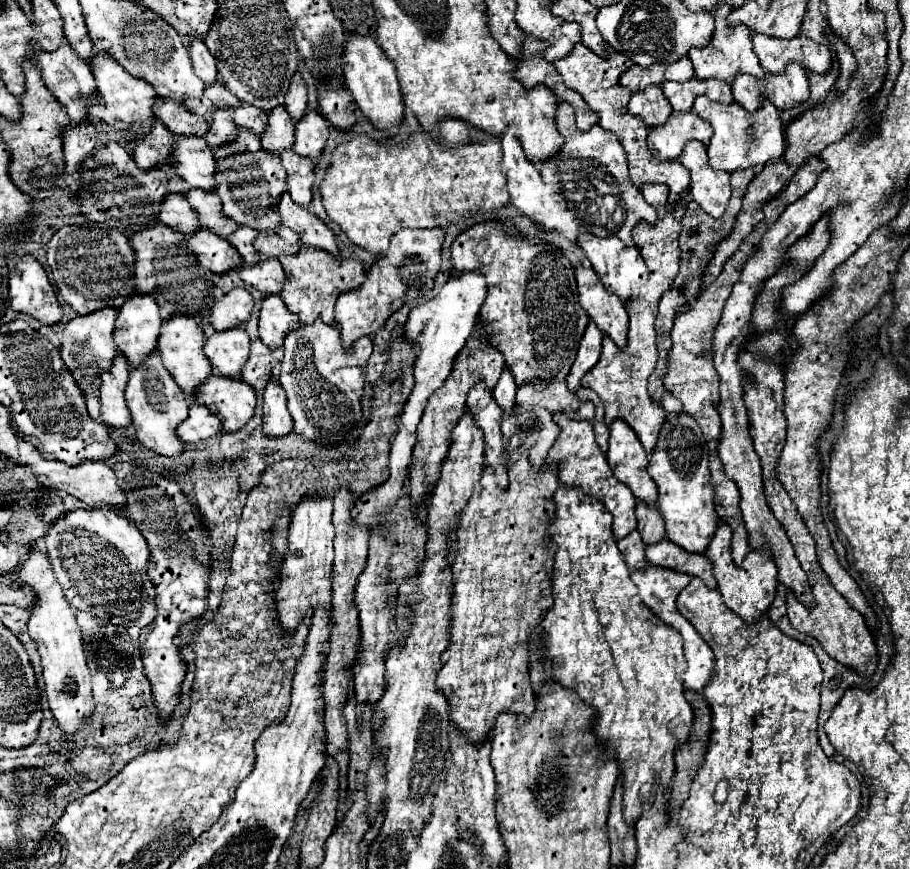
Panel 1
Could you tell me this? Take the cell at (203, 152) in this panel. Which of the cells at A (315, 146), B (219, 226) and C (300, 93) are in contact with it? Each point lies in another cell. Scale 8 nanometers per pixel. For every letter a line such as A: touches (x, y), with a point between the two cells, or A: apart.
A: apart
B: touches (202, 189)
C: apart

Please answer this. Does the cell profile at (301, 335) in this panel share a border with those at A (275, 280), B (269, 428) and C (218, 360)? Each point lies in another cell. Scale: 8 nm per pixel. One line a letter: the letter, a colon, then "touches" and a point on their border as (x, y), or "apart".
A: apart
B: touches (287, 406)
C: apart

